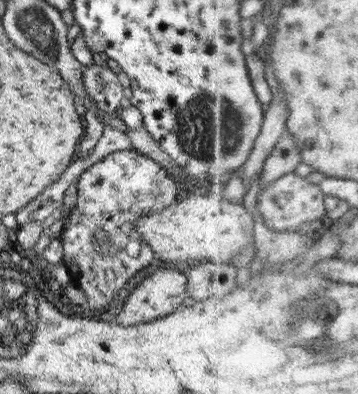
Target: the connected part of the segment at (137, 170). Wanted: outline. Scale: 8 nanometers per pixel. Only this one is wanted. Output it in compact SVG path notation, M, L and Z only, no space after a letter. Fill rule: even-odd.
M121 150L103 157L86 168L76 181L75 207L58 237L63 248L61 262L71 281L83 290L87 306L105 314L103 308L125 282L155 258L151 247L135 231L133 222L169 206L178 197L177 185L163 166L135 150ZM99 230L107 235L105 246L99 246L95 240Z

